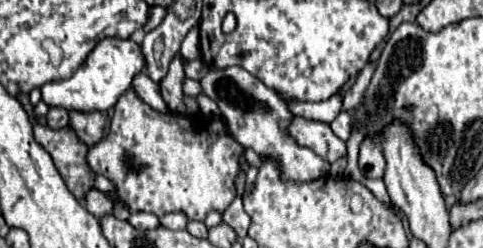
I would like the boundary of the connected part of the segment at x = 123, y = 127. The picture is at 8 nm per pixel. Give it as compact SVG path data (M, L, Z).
M129 90L117 100L115 114L109 124L109 134L101 142L91 146L87 162L95 174L103 174L115 184L119 200L123 200L131 210L151 212L159 218L169 212L185 212L189 220L205 220L207 212L223 212L237 196L235 176L241 168L241 154L243 148L227 132L227 126L221 118L217 118L217 122L211 118L211 122L207 120L205 124L189 116L177 116L173 112L159 114L151 106L147 106L135 90Z

